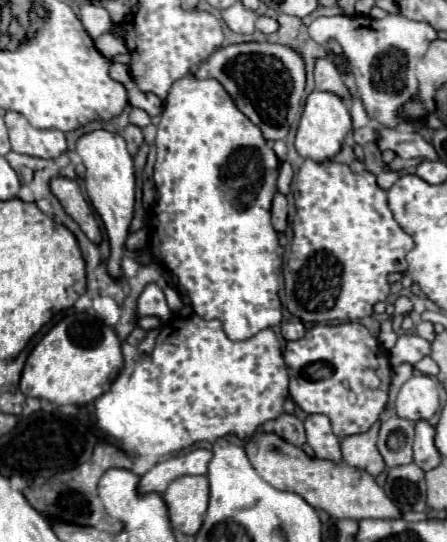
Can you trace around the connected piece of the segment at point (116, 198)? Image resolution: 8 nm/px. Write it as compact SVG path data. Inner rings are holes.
M92 130L78 138L76 152L86 166L86 192L90 202L99 214L110 245L110 258L108 258L108 272L114 278L122 278L122 250L128 236L128 226L132 220L134 208L134 164L132 156L126 150L124 138L108 132L108 130Z

